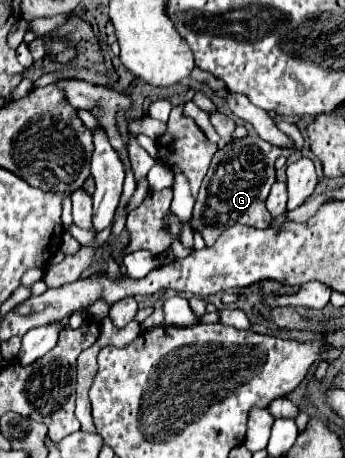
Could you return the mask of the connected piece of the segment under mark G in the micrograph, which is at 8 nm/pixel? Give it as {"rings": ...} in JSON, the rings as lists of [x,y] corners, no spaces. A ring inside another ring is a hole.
{"rings":[[[255,133],[247,135],[241,141],[227,143],[223,149],[215,153],[207,177],[201,183],[195,209],[191,215],[191,229],[201,233],[207,247],[211,247],[217,241],[217,237],[235,223],[253,225],[257,229],[271,227],[273,219],[265,207],[265,199],[275,183],[271,181],[273,163],[281,155],[289,157],[291,151],[279,151],[277,147],[263,143],[263,139],[259,139],[259,135]]]}

